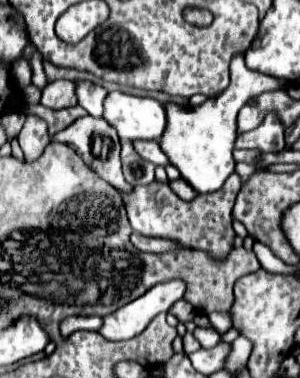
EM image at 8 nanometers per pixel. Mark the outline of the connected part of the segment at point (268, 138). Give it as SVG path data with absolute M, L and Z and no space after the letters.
M268 113L258 129L243 133L235 141L236 149L258 149L258 151L282 151L284 129L274 113Z

